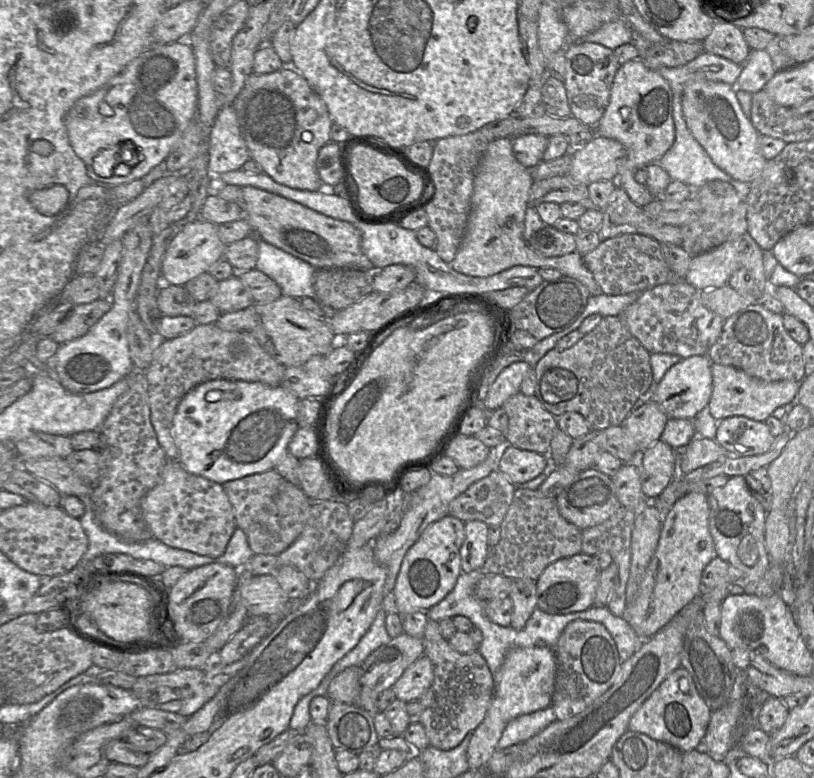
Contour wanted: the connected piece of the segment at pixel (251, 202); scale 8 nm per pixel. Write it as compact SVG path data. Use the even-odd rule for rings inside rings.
M253 186L241 187L245 200L245 218L251 225L253 233L279 249L304 260L316 269L353 268L374 272L375 268L362 250L360 231L347 221L328 217L298 202Z

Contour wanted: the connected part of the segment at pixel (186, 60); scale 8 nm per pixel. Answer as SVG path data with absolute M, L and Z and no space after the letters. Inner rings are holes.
M177 42L155 44L133 59L122 72L111 78L104 86L92 94L79 98L67 111L64 122L70 145L75 154L85 163L87 174L94 182L109 187L140 180L151 169L165 161L173 146L197 117L198 87L196 78L196 60L193 49ZM128 144L134 153L137 149L139 162L125 176L102 177L89 168L92 159L102 149L113 145Z

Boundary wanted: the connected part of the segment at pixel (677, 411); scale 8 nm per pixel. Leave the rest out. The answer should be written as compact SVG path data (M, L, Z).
M695 355L681 359L664 374L652 401L655 401L669 418L694 419L708 405L711 397L711 364L707 355Z

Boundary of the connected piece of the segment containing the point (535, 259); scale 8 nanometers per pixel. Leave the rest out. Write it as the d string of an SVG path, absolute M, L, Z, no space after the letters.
M512 137L489 142L476 169L468 222L451 267L458 273L473 277L492 276L517 265L551 268L581 282L591 296L603 294L586 267L583 255L573 252L559 257L544 257L534 252L524 240L524 219L530 206L533 182L531 170L520 164L514 156Z

